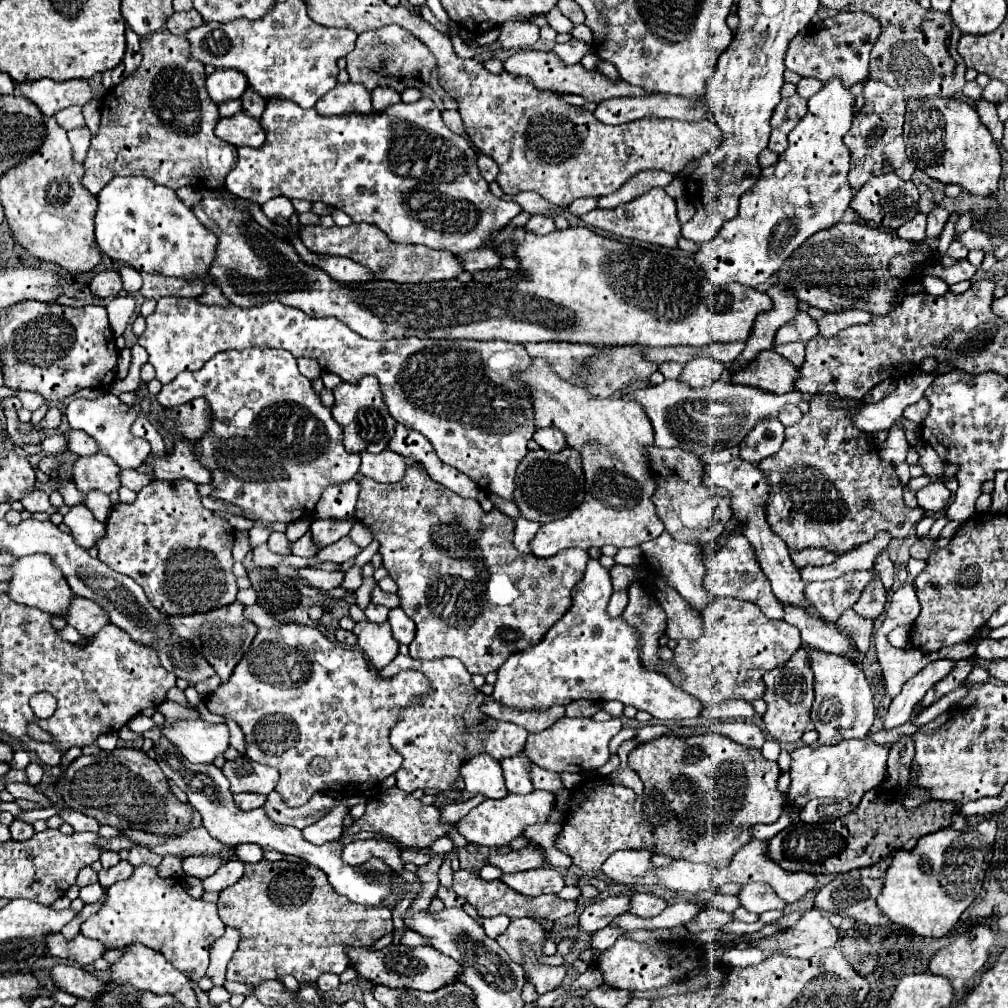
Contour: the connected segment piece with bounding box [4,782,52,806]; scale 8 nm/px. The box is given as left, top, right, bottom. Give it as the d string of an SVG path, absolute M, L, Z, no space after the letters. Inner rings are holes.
M4 782L4 790L8 790L16 800L20 798L26 798L26 800L32 800L36 804L42 804L42 806L52 806L52 802L40 794L34 786L30 784L16 784L16 782Z

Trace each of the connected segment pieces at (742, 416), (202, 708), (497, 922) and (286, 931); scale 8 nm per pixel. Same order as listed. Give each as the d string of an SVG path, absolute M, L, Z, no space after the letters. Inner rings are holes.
M664 380L658 386L652 388L642 388L640 392L632 392L632 396L622 396L624 400L634 400L640 402L646 416L652 422L654 428L654 436L656 436L656 446L660 448L684 448L688 452L694 452L696 456L704 456L710 450L722 450L722 448L732 448L738 446L740 440L756 426L758 420L762 418L770 418L770 416L778 416L778 410L786 404L800 404L800 400L810 402L812 396L810 394L802 394L798 390L788 392L788 394L772 394L772 392L764 392L760 388L752 388L752 386L742 386L742 384L734 384L728 380L716 380L706 388L688 388L688 384L680 382L680 380Z
M200 694L200 703L198 704L196 710L198 710L199 715L202 720L206 720L210 723L225 723L225 719L222 716L218 716L208 712L205 705L205 695Z
M496 916L496 918L482 918L482 926L486 930L486 934L490 938L496 938L498 934L502 934L510 924L508 916Z
M260 860L256 864L246 864L244 876L232 888L220 892L218 910L222 922L240 932L240 944L232 960L228 962L226 980L250 986L260 984L260 980L276 980L284 974L292 974L300 984L312 984L324 972L342 974L348 968L348 956L344 948L372 946L382 936L394 932L392 910L388 908L388 904L380 908L354 904L348 898L336 894L336 890L328 884L328 878L320 868L304 862Z

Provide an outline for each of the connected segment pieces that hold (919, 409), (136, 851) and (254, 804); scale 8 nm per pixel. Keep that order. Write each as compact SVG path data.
M922 398L915 406L908 406L904 410L904 418L912 420L912 422L916 422L920 426L922 420L928 416L928 410L930 410L930 404L925 398Z
M134 846L134 848L130 850L130 858L128 858L128 862L130 862L132 866L148 864L148 866L154 866L154 868L156 868L156 866L162 862L162 856L150 852L150 850L144 848L144 846Z
M252 792L236 794L234 798L236 798L236 804L238 804L242 810L254 810L254 808L260 808L260 806L264 806L264 800L266 800L264 794L252 794Z

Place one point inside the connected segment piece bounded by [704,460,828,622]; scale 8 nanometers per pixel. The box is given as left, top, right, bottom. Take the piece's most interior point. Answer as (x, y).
(744, 481)

